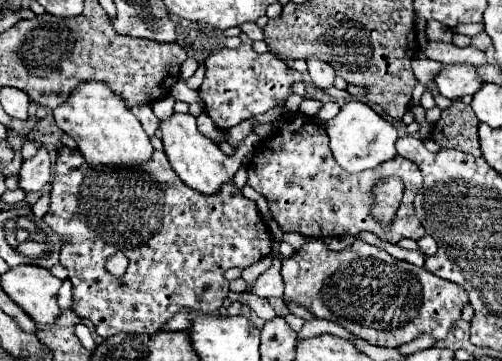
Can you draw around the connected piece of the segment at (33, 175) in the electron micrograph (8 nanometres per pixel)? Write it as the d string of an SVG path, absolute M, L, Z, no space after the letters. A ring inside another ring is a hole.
M41 147L35 157L23 161L23 167L19 171L19 187L23 191L39 191L45 183L49 183L51 177L51 163L49 163L49 151L47 147Z

